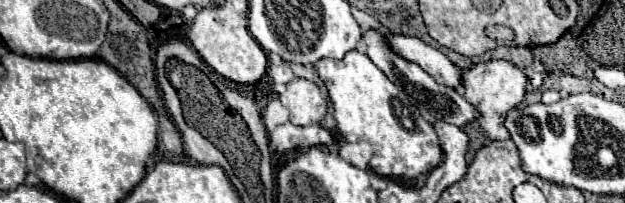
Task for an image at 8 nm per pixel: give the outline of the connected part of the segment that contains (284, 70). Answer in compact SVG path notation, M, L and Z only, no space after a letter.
M272 65L270 75L278 83L288 83L290 79L294 79L294 73L292 73L292 69L288 65Z

